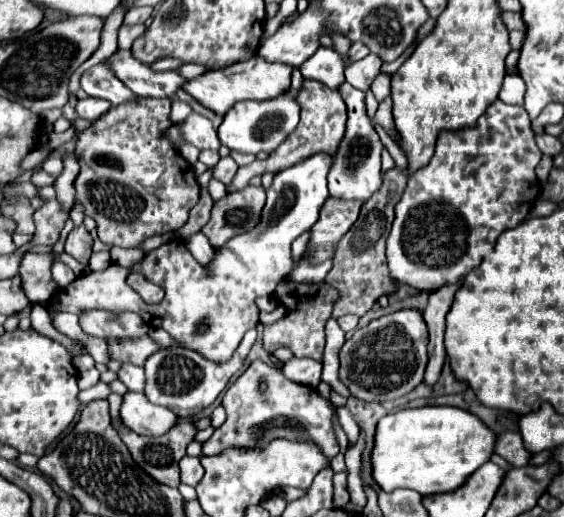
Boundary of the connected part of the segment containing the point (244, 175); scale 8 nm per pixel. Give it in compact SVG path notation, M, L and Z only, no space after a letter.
M304 80L300 94L296 96L296 102L300 102L300 122L296 126L296 130L274 150L270 152L270 156L266 160L254 160L248 166L242 166L234 178L234 188L240 190L244 186L248 186L250 178L254 176L264 176L268 172L278 174L280 170L286 170L288 166L294 166L296 162L302 162L304 158L312 156L312 154L328 154L332 158L332 154L336 152L336 146L340 144L340 138L344 138L344 130L346 130L346 106L342 96L324 86L322 82L314 82L314 80Z

